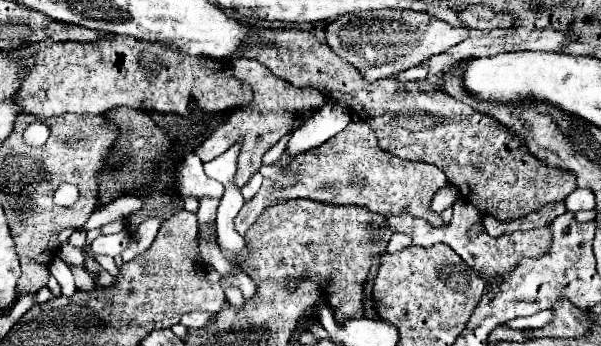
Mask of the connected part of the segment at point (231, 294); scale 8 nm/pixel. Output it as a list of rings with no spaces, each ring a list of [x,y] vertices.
[[[232,283],[232,285],[224,285],[224,297],[228,299],[228,303],[230,303],[232,307],[236,307],[236,311],[242,309],[242,305],[244,305],[244,297],[242,297],[242,291],[240,291],[240,287],[238,287],[236,283]]]

